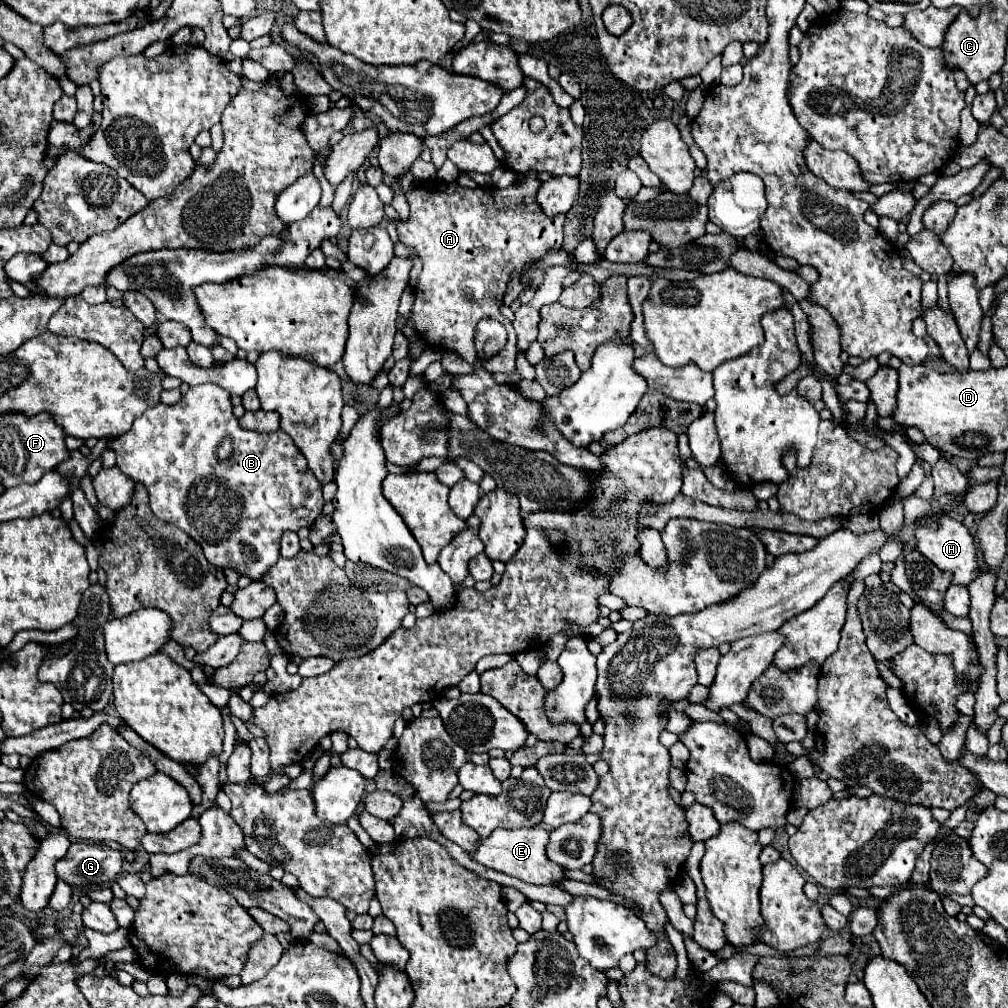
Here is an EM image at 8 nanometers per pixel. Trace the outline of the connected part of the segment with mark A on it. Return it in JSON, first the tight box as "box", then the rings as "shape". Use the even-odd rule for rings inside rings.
{"box":[397,171,565,374],"shape":[[[527,171],[517,183],[505,189],[467,189],[435,179],[423,181],[407,193],[411,215],[397,223],[397,233],[399,241],[415,249],[423,263],[423,271],[415,283],[415,303],[409,321],[427,345],[451,351],[469,365],[483,367],[492,374],[515,373],[515,329],[499,311],[507,285],[517,269],[535,263],[549,251],[559,251],[563,243],[565,213],[555,217],[543,215],[537,203],[539,185],[539,175]],[[483,317],[499,319],[509,333],[507,345],[489,359],[481,359],[475,349],[475,325]]]}

